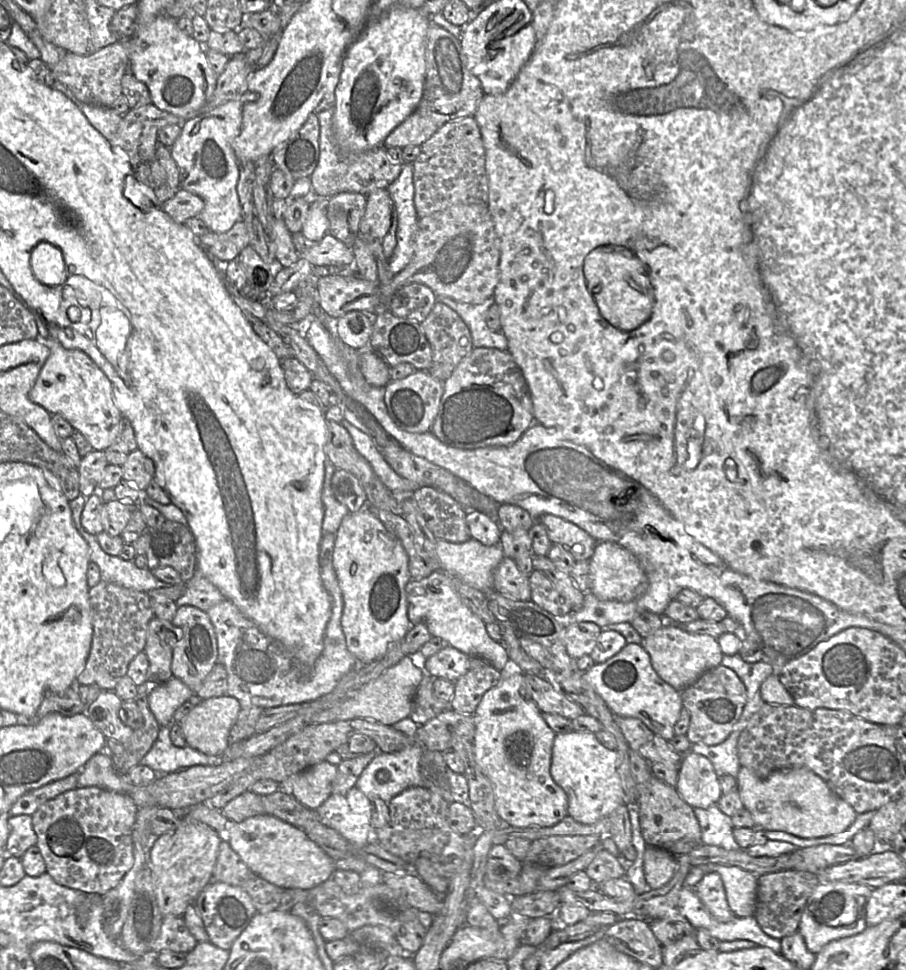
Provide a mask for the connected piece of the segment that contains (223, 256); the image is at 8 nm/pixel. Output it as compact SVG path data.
M244 221L235 223L225 233L208 232L196 239L210 257L223 263L237 259L241 251L249 245Z

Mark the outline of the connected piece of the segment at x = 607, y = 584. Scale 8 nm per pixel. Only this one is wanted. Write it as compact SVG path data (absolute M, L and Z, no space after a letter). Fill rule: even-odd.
M599 542L590 563L590 591L602 600L628 602L641 596L646 589L647 576L638 558L626 548L613 542Z

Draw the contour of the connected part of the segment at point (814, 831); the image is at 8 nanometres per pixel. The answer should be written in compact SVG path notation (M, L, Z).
M741 767L736 780L741 801L751 813L755 829L783 831L800 838L827 837L847 829L857 816L850 804L806 767L774 770L764 779Z

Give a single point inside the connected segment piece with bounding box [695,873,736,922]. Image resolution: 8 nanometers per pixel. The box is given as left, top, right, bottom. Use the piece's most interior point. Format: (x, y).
(710, 889)

